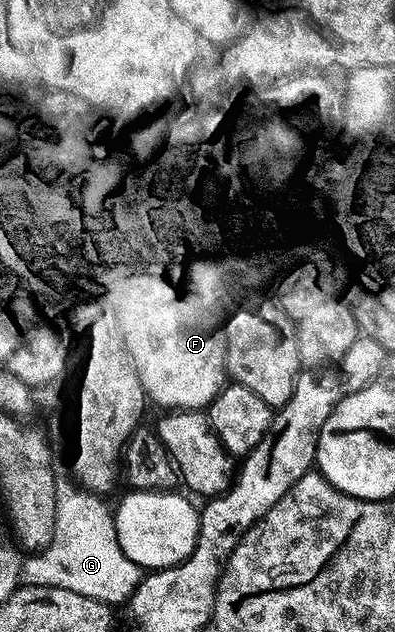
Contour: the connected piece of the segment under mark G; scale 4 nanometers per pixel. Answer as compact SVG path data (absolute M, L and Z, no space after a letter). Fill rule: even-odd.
M58 477L55 482L54 512L55 532L48 548L34 555L29 568L25 570L26 579L33 585L72 590L83 597L93 598L105 604L118 606L128 603L139 588L143 570L121 550L119 535L116 532L115 517L96 493L87 493L68 477Z

